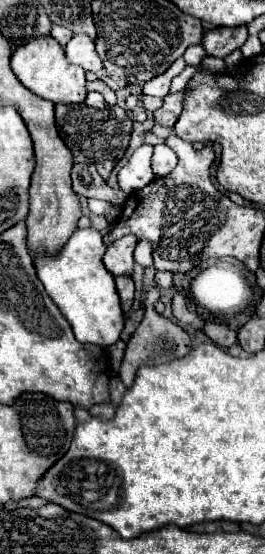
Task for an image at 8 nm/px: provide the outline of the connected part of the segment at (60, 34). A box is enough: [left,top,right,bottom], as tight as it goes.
[51,24,73,46]

